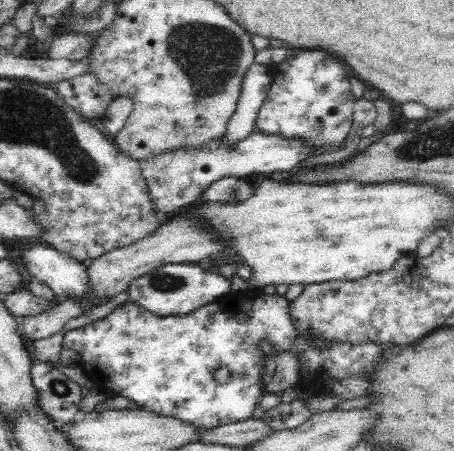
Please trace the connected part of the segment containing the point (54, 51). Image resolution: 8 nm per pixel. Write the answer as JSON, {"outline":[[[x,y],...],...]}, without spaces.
{"outline":[[[58,33],[49,44],[45,58],[54,61],[61,59],[76,61],[86,58],[92,49],[93,40],[95,40],[94,33]]]}

